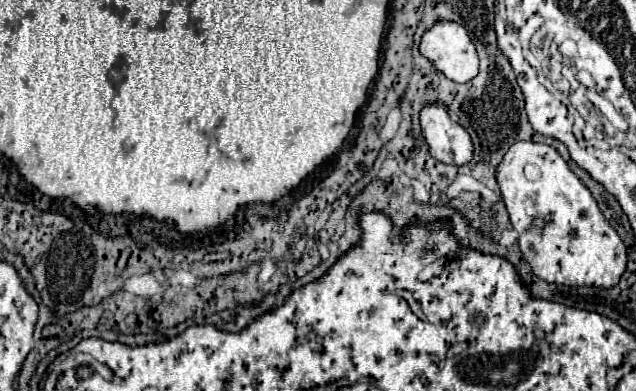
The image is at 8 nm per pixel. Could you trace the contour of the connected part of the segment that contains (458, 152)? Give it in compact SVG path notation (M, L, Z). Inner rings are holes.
M442 102L422 106L420 126L432 158L452 166L471 161L474 153L471 137L462 125L451 120Z

